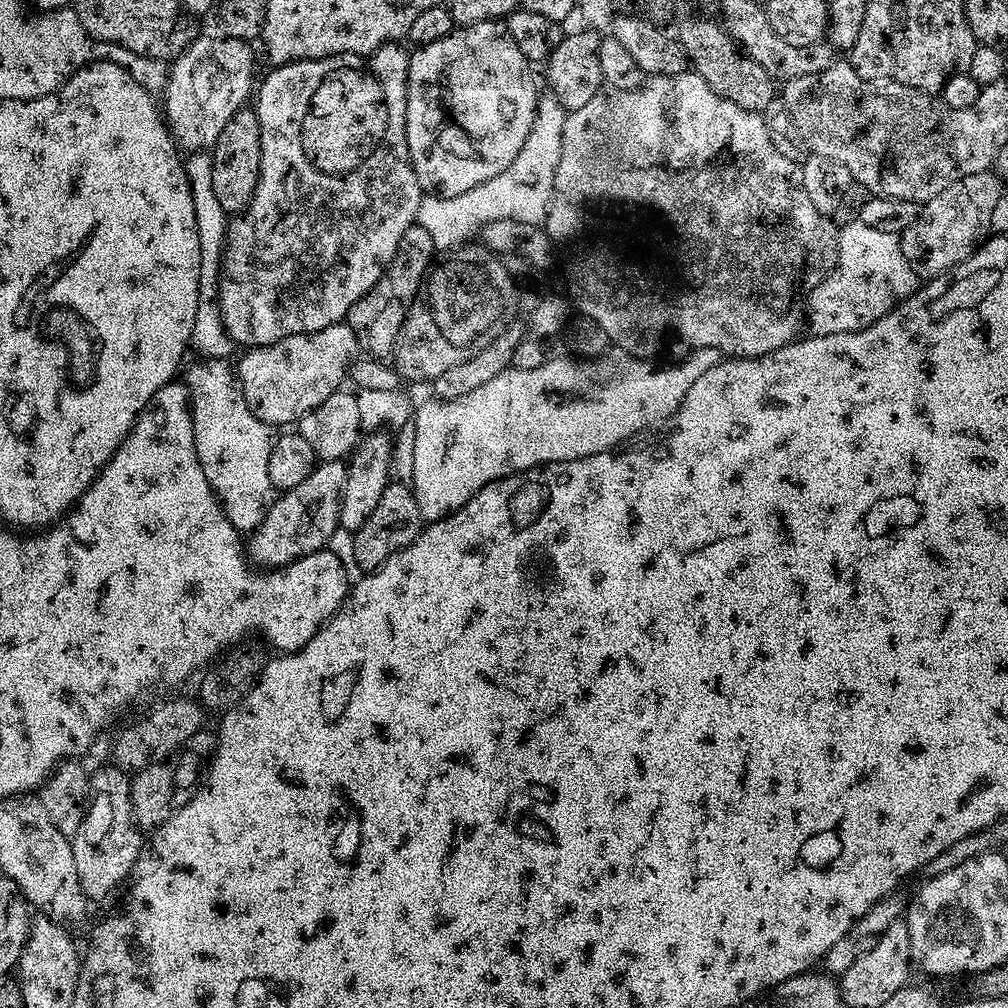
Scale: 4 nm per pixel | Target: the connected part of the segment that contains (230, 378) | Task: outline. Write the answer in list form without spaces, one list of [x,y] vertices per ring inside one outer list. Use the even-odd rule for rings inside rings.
[[[198,358],[182,376],[192,403],[194,422],[194,446],[198,450],[198,462],[206,482],[210,482],[224,513],[236,531],[250,534],[262,522],[264,513],[274,499],[270,482],[270,450],[264,444],[272,444],[274,432],[250,410],[240,389],[233,365],[228,360]],[[248,444],[260,444],[256,452],[248,452]]]

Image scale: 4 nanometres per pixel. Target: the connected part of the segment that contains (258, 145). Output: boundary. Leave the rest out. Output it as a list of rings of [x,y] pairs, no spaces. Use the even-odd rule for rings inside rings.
[[[251,107],[238,109],[234,118],[226,122],[222,134],[213,142],[210,149],[214,162],[214,190],[222,210],[229,214],[239,214],[248,207],[256,189],[262,166],[262,130],[258,118]]]

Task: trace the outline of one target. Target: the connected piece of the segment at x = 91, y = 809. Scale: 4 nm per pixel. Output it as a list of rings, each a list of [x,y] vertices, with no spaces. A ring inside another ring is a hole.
[[[107,767],[91,773],[88,781],[88,799],[84,821],[80,829],[70,837],[74,850],[74,866],[78,870],[80,885],[84,895],[92,902],[106,899],[120,883],[121,887],[131,877],[132,867],[136,865],[141,852],[146,847],[145,837],[140,837],[142,835],[141,829],[135,818],[132,817],[132,781],[129,773],[125,772],[123,768]]]

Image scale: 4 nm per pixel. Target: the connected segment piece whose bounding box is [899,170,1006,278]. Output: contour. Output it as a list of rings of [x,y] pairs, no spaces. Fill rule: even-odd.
[[[989,170],[966,174],[966,178],[958,178],[958,182],[950,182],[942,194],[934,194],[934,198],[925,200],[920,205],[918,218],[914,218],[912,225],[899,233],[902,255],[906,257],[906,262],[910,262],[910,270],[914,270],[918,278],[931,278],[966,262],[966,258],[978,251],[992,232],[990,217],[998,198],[1002,198],[1005,191],[1000,177]]]

